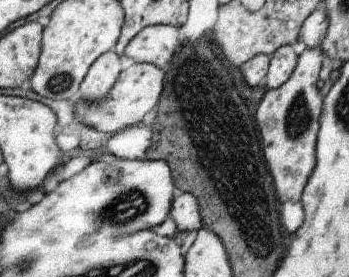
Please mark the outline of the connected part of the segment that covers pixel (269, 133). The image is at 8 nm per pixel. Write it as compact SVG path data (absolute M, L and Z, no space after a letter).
M320 47L306 48L298 55L298 62L291 77L278 88L268 90L255 111L263 155L274 179L275 193L281 203L301 199L303 187L316 164L317 134L324 100L319 94L317 81L324 56Z

